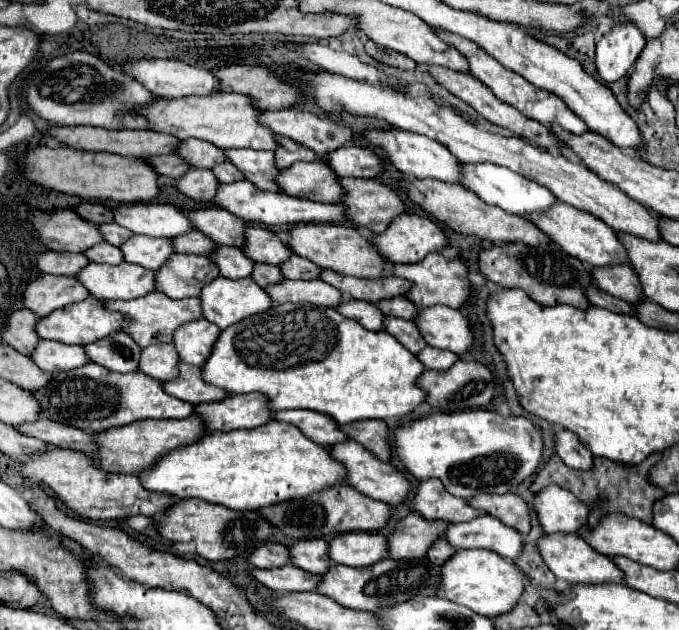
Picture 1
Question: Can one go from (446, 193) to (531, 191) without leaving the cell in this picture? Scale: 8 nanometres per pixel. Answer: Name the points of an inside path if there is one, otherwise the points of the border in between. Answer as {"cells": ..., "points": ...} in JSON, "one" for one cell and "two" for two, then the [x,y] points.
{"cells":"two","points":[[462,183],[466,189],[472,190],[472,193],[477,194],[487,204],[498,206],[498,209],[504,210],[506,213],[526,217]]}

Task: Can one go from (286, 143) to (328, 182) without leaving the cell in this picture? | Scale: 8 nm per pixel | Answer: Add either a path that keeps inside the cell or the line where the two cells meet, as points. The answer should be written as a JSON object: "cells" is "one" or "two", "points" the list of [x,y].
{"cells":"two","points":[[281,169],[285,169],[286,167],[292,166],[295,162],[313,161],[319,159],[320,157]]}

